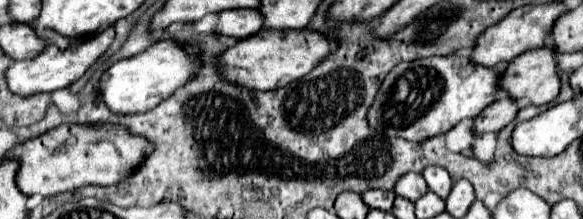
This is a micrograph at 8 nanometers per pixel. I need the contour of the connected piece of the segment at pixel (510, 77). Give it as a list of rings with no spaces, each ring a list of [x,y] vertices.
[[[543,46],[539,50],[525,52],[525,54],[517,56],[515,60],[511,60],[509,66],[503,70],[501,90],[509,92],[509,96],[515,98],[515,100],[527,98],[535,106],[553,102],[559,96],[559,90],[561,90],[561,76],[559,76],[559,66],[557,66],[557,50],[551,48],[551,46]]]

